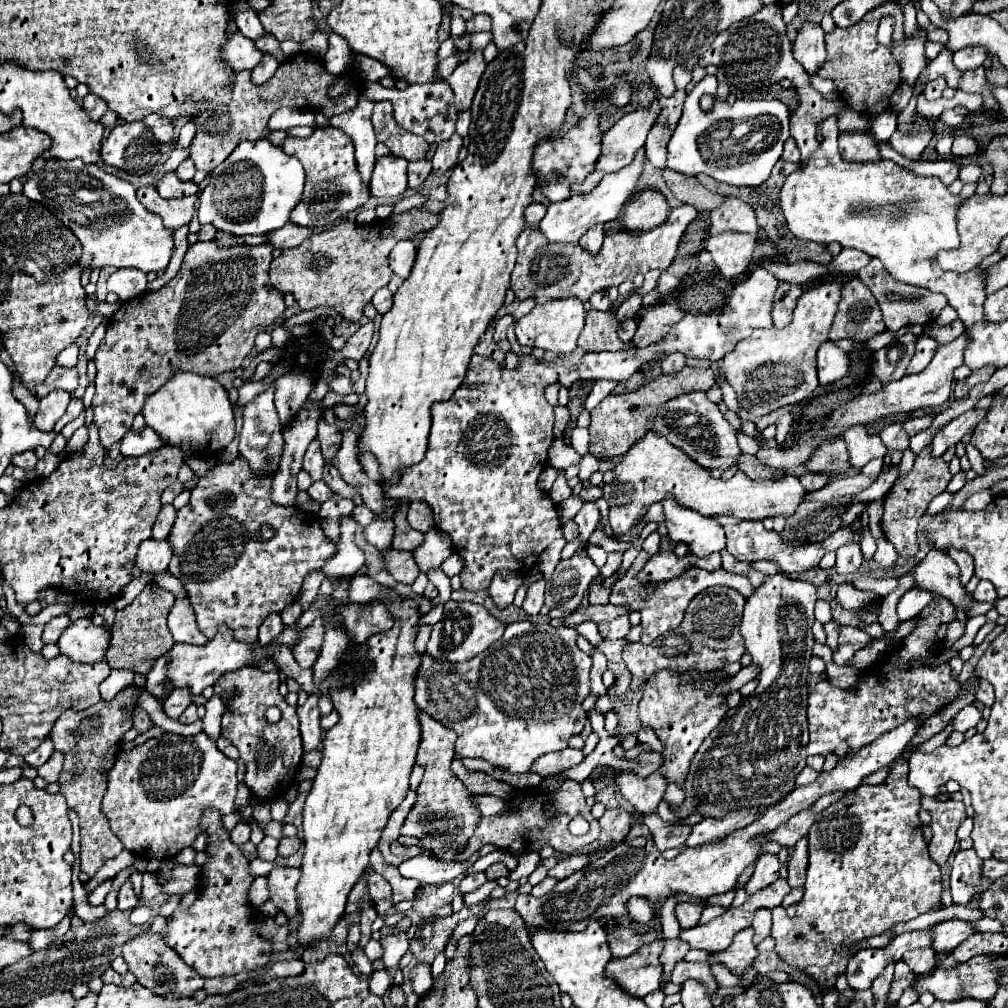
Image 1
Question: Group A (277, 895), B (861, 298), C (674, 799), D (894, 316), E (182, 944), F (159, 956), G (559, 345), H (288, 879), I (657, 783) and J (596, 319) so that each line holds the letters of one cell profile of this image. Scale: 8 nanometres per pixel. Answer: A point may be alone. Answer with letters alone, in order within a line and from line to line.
A H
B
C
D
E
F
G
I
J

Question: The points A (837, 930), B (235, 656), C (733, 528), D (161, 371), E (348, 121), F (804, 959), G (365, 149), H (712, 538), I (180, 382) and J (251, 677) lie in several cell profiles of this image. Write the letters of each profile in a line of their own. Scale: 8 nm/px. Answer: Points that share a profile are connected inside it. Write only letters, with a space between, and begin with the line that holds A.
A F
B
C
D
E G
H
I
J

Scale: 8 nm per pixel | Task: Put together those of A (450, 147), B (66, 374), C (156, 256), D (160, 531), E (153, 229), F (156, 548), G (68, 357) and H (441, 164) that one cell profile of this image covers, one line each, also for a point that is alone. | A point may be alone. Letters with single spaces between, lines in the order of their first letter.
A H
B
C E
D
F
G

